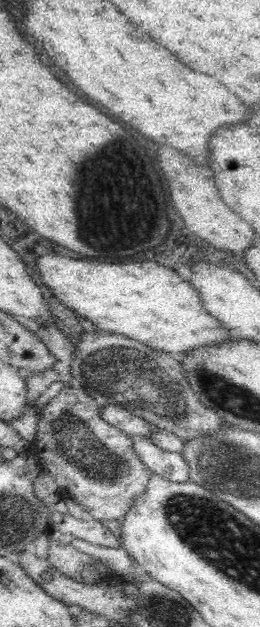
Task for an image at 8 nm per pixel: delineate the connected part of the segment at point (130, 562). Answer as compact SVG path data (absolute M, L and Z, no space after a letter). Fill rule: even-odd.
M74 538L69 545L102 562L117 576L135 573L135 568L138 567L136 561L122 547L101 547L79 538Z

